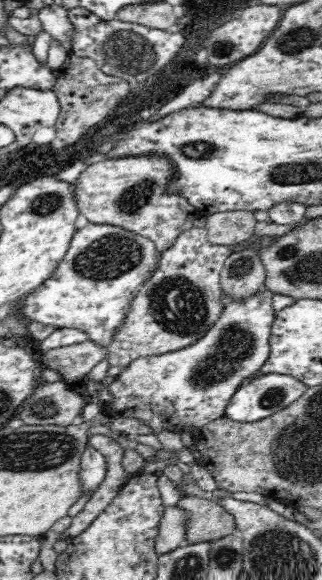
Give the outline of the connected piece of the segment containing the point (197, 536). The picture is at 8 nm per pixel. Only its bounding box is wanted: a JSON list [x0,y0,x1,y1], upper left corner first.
[175,495,237,546]

